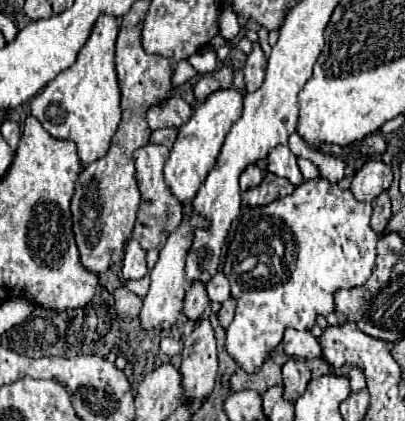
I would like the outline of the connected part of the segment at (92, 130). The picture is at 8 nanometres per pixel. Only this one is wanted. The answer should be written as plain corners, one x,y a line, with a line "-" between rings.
100,16
94,30
78,54
78,60
64,72
60,72
40,94
30,102
32,116
38,118
42,128
56,140
74,140
82,168
102,158
110,140
122,120
120,88
114,68
114,44
118,36
118,20
112,16

